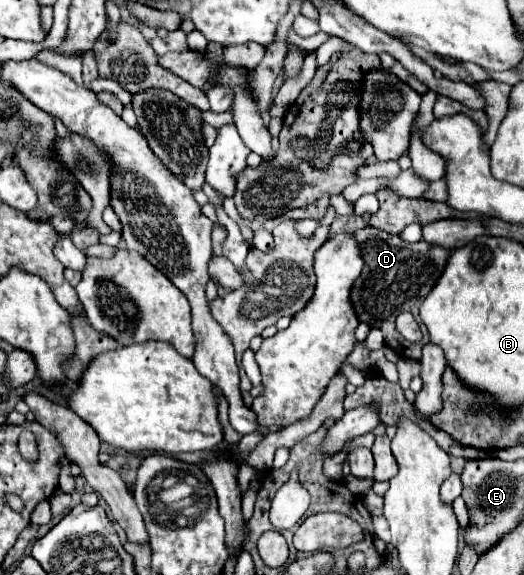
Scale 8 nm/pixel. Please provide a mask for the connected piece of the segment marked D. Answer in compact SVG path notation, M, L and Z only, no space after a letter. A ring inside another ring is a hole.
M372 225L358 229L352 235L354 235L354 239L358 239L358 243L362 247L362 259L364 259L362 275L354 281L354 287L350 291L350 301L352 301L354 313L358 315L358 319L362 323L368 323L370 327L384 327L384 323L386 323L386 333L384 333L386 343L394 351L402 351L402 353L398 353L400 357L420 359L418 351L430 339L428 339L428 330L420 319L418 307L422 305L422 301L430 293L430 289L436 285L450 251L430 245L426 241L408 245L398 235L390 235L386 231L374 229ZM394 311L396 311L396 317L402 311L410 311L414 315L421 331L424 331L424 339L420 343L410 343L400 337L400 333L394 329L394 319L396 319Z

